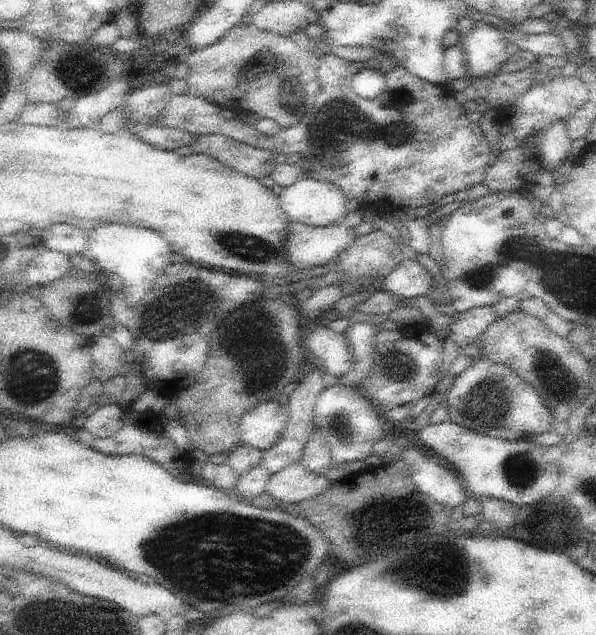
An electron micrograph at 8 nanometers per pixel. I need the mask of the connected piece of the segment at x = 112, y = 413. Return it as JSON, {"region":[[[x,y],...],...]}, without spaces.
{"region":[[[119,405],[100,406],[95,413],[87,416],[83,429],[86,438],[109,438],[116,435],[122,429],[124,414],[125,412]]]}

